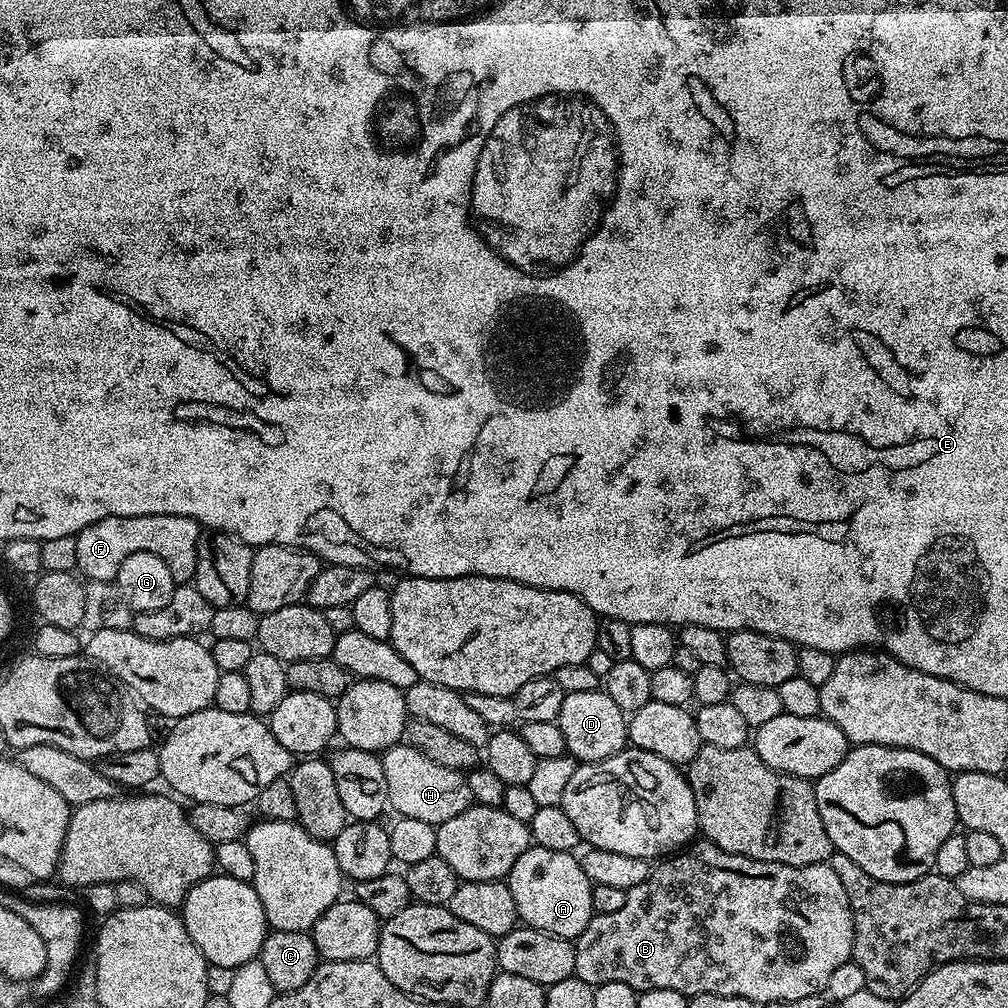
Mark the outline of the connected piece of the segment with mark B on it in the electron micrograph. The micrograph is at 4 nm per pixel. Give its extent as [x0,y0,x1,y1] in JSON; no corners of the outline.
[574,842,854,1006]

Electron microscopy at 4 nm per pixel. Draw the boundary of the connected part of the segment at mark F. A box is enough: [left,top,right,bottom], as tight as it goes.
[75,516,201,585]

